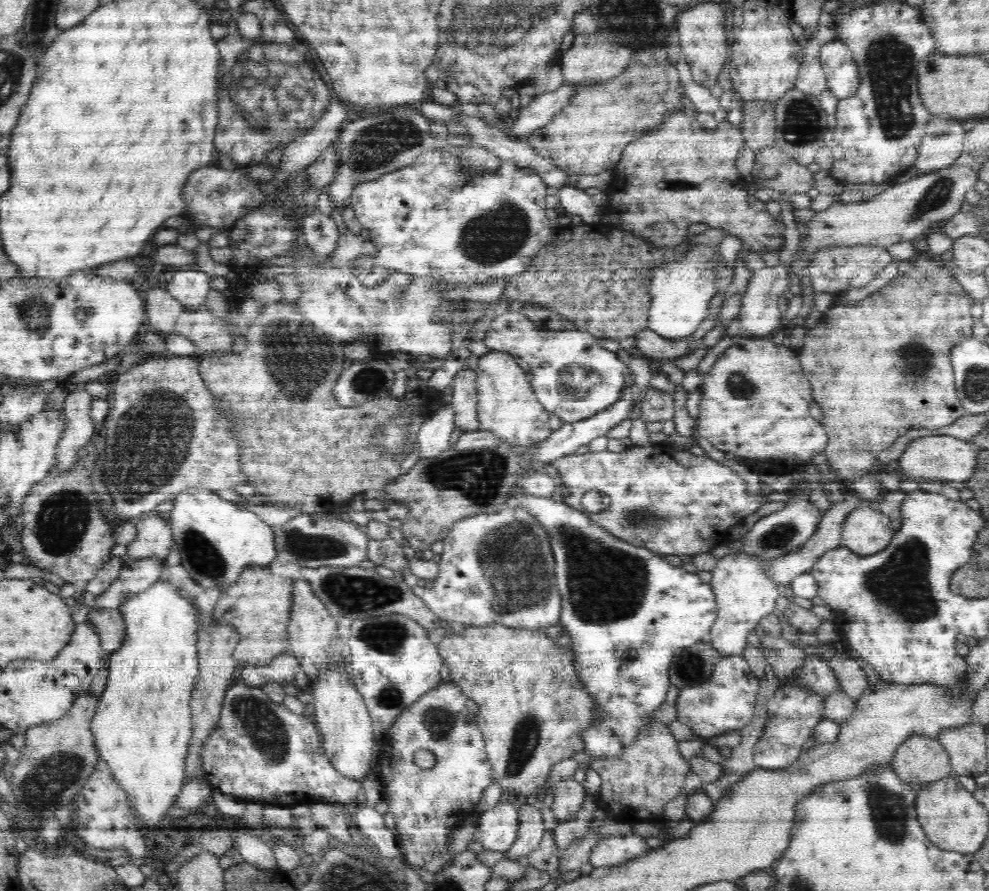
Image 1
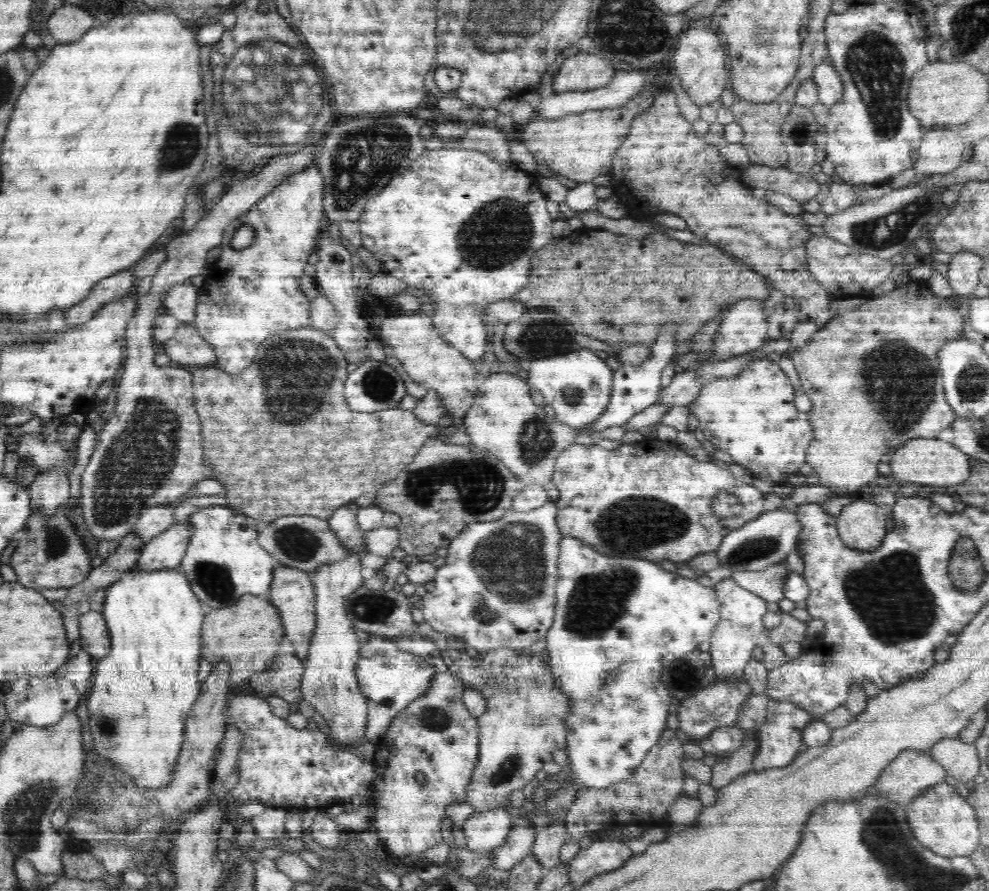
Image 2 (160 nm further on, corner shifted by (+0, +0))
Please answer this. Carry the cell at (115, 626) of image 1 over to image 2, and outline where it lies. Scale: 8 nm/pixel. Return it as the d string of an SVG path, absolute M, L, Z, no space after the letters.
M90 610L79 620L80 646L92 657L102 659L112 648L110 633L103 614Z

